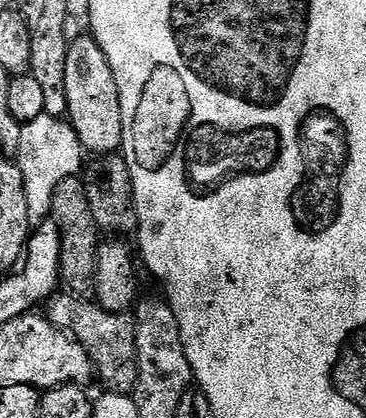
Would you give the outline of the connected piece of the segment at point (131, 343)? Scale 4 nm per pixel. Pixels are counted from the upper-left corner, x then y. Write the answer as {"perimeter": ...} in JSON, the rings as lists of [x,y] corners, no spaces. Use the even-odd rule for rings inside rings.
{"perimeter":[[[60,292],[47,303],[49,322],[80,343],[94,367],[94,374],[105,382],[109,391],[131,395],[136,389],[136,324],[127,313],[108,314],[92,300],[81,300]]]}

